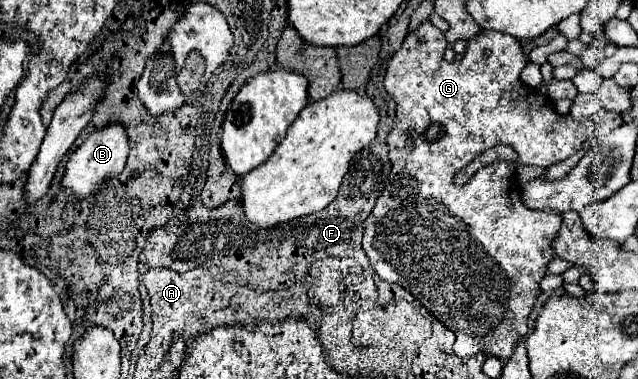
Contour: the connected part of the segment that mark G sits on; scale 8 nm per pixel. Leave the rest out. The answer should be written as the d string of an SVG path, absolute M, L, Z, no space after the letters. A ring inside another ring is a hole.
M424 21L406 35L402 47L388 61L384 89L396 103L396 121L388 133L392 171L366 219L362 249L382 281L398 281L440 323L454 331L454 353L458 357L484 353L506 361L516 341L528 333L526 321L540 295L546 265L554 257L552 241L558 237L562 221L558 211L534 211L522 203L516 167L550 167L568 159L596 133L596 125L590 119L560 115L546 95L522 85L520 73L526 67L522 45L514 37L506 37L506 33L480 31L478 37L468 39L468 47L458 63L446 63L444 51L444 33L430 21ZM494 145L512 147L516 159L494 161L478 169L466 185L454 185L454 175Z

